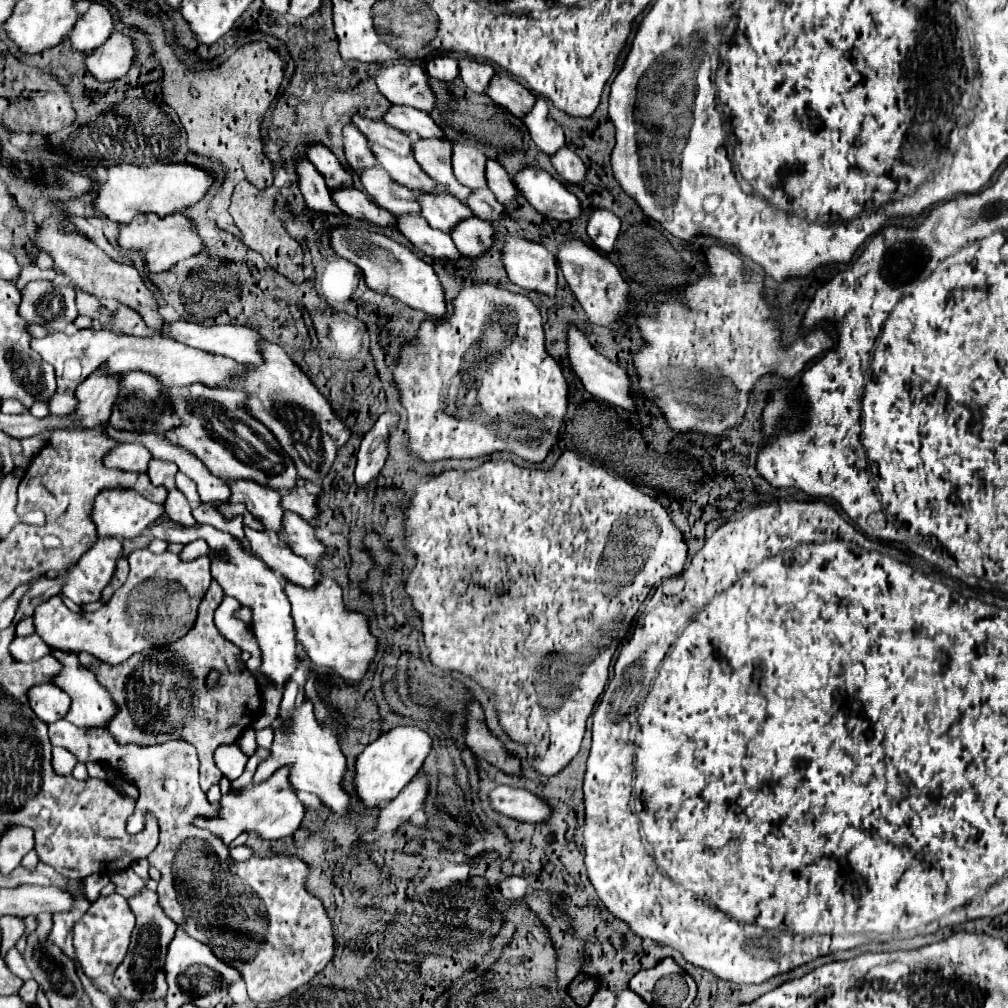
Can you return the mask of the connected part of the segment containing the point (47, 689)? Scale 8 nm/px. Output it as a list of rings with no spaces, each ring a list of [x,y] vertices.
[[[54,684],[32,686],[28,690],[28,702],[32,704],[32,710],[36,712],[36,716],[40,716],[40,720],[44,720],[46,724],[52,724],[64,718],[64,714],[70,708],[68,694],[64,694]]]

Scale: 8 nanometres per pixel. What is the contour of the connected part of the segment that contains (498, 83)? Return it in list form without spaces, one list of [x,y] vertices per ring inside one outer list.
[[[496,74],[490,80],[486,94],[488,98],[492,98],[494,104],[504,106],[514,116],[522,116],[536,102],[534,94],[528,88],[524,88],[518,80],[502,74]]]

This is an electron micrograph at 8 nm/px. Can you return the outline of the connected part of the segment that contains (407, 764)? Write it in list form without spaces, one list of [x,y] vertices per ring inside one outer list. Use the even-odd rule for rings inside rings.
[[[396,726],[368,744],[354,764],[354,794],[364,808],[378,808],[400,794],[400,790],[418,774],[428,756],[432,740],[426,732],[412,726]]]

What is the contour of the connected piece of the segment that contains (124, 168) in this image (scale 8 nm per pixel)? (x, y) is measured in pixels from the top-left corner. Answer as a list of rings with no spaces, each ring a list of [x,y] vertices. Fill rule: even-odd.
[[[108,164],[108,176],[98,184],[92,208],[104,218],[128,224],[138,214],[166,216],[170,212],[182,210],[184,206],[196,204],[206,190],[212,186],[212,176],[190,164],[152,164],[152,166],[132,166],[132,164]]]

